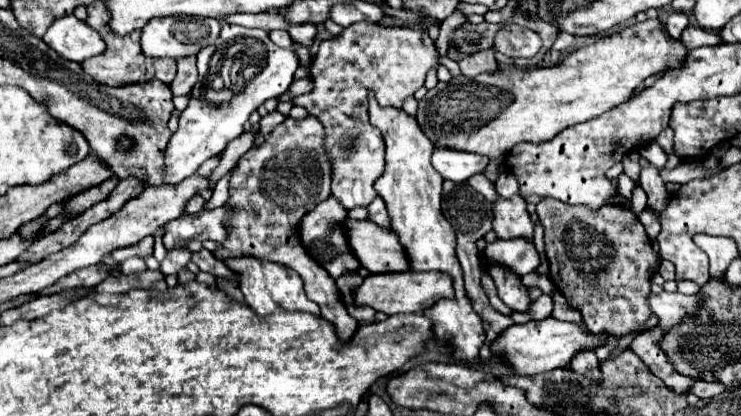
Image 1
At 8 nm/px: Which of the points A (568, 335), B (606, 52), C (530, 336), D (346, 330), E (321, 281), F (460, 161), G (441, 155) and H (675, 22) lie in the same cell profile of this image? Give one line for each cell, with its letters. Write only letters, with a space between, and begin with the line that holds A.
A C
B
D E
F G
H

